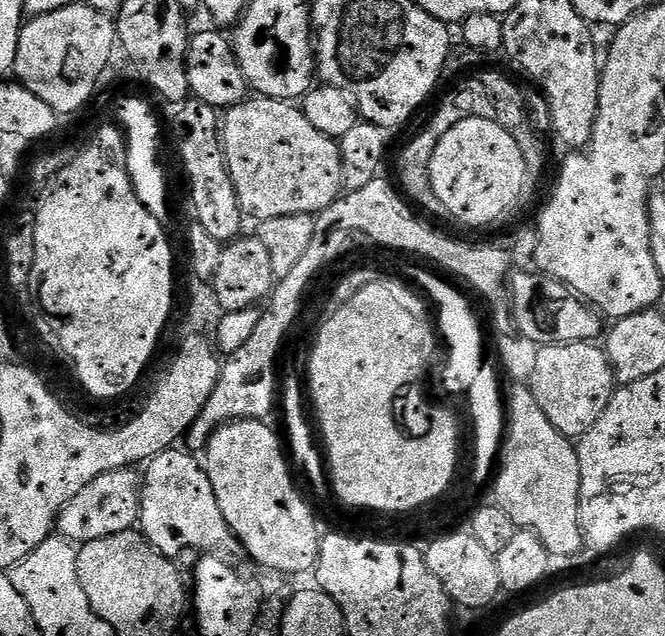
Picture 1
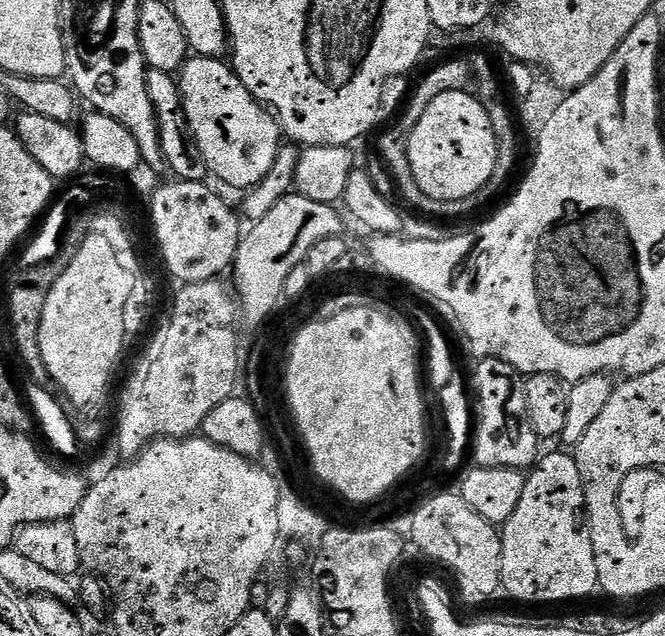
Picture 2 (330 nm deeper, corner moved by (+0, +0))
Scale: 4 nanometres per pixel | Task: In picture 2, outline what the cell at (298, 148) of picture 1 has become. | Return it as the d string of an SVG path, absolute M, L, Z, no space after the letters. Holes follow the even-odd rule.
M193 55L185 60L178 79L182 116L188 119L192 136L209 170L232 188L247 190L257 187L270 174L282 147L279 120L252 97L250 90L246 90L244 83L236 76L231 63L223 59Z

